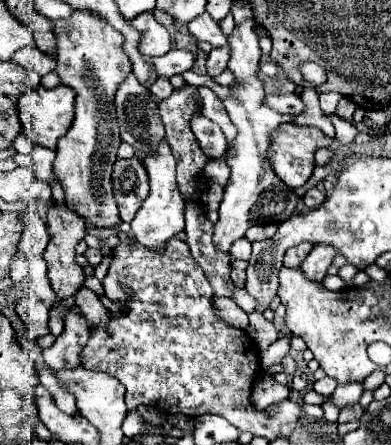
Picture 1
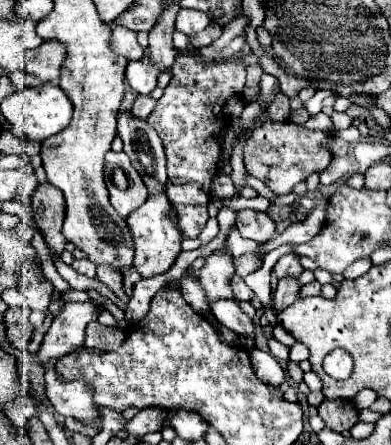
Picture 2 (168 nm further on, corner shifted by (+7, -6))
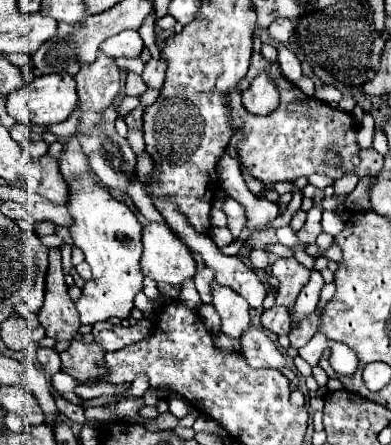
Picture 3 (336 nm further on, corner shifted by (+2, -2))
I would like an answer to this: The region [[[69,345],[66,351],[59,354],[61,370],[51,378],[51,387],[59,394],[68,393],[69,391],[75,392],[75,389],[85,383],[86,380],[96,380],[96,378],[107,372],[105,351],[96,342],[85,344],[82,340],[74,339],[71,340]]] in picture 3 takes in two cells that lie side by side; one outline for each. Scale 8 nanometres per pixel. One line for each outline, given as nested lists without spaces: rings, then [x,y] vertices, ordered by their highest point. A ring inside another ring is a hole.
[[[71,340],[70,346],[59,354],[61,371],[66,371],[78,382],[96,380],[107,372],[105,365],[105,351],[96,342],[83,343],[82,340]]]
[[[58,371],[51,378],[51,387],[55,392],[59,394],[64,394],[70,392],[75,392],[75,389],[80,387],[81,383],[75,377],[66,374],[66,371]]]

